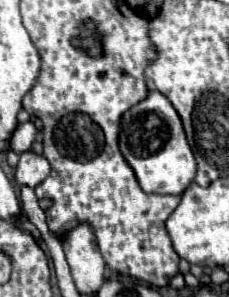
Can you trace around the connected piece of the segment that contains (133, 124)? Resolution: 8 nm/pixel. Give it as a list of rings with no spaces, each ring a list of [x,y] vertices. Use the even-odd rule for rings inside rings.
[[[149,92],[145,100],[123,114],[119,148],[145,192],[179,196],[195,178],[197,162],[187,142],[181,118],[161,92]]]

